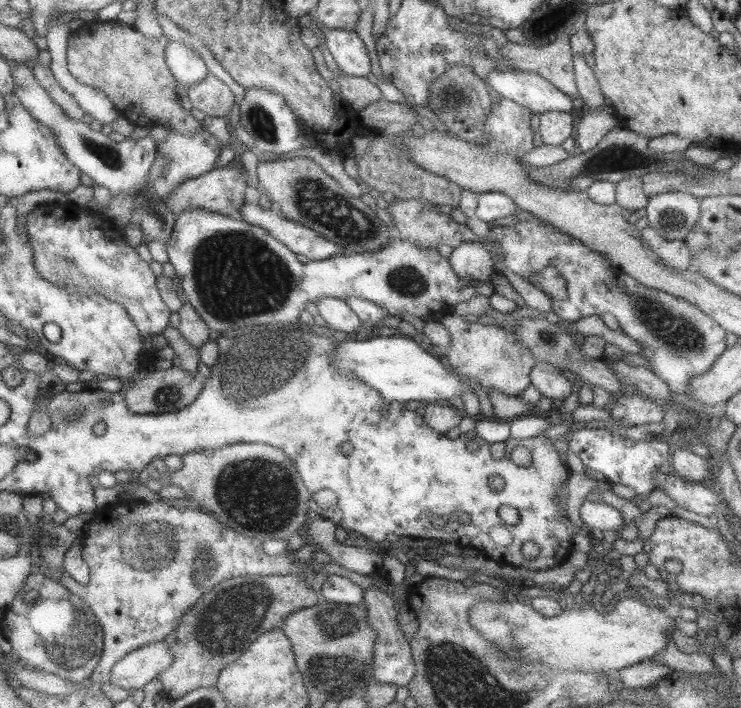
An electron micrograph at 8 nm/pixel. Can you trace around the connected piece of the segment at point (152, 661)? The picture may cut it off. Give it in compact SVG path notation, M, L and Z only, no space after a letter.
M164 641L153 642L117 660L110 671L108 682L128 692L143 689L171 662L172 655Z

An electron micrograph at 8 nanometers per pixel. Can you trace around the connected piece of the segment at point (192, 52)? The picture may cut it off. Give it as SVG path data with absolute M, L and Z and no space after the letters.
M169 40L165 45L164 59L169 72L175 77L175 82L187 90L189 86L205 78L208 70L197 50L183 41Z

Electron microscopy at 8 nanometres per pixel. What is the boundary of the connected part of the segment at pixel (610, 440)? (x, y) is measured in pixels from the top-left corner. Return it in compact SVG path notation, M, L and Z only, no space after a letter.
M581 428L571 433L568 449L580 458L584 468L589 468L611 484L623 484L635 490L635 494L647 494L654 490L653 474L670 458L667 443L662 438L631 440L625 435L608 432L605 428Z

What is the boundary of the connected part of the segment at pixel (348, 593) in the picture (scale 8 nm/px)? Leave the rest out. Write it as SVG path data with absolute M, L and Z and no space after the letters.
M337 574L325 577L318 594L320 600L350 605L362 603L363 598L363 590L358 585Z

